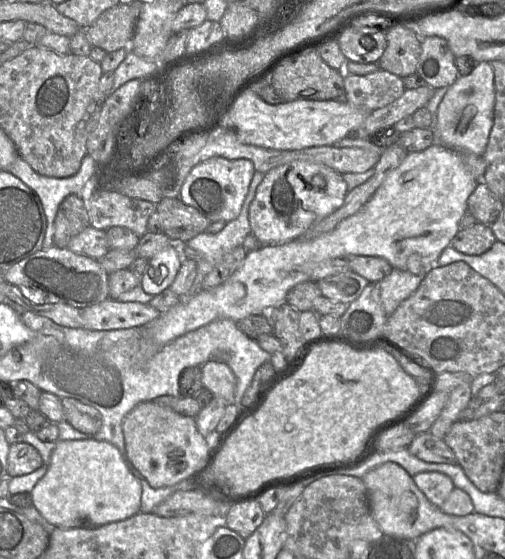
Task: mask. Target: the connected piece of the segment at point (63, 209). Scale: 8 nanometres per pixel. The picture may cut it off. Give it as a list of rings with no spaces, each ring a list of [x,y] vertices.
[[[76,194],[68,195],[58,207],[54,225],[54,246],[67,248],[70,240],[89,226],[83,199]]]

